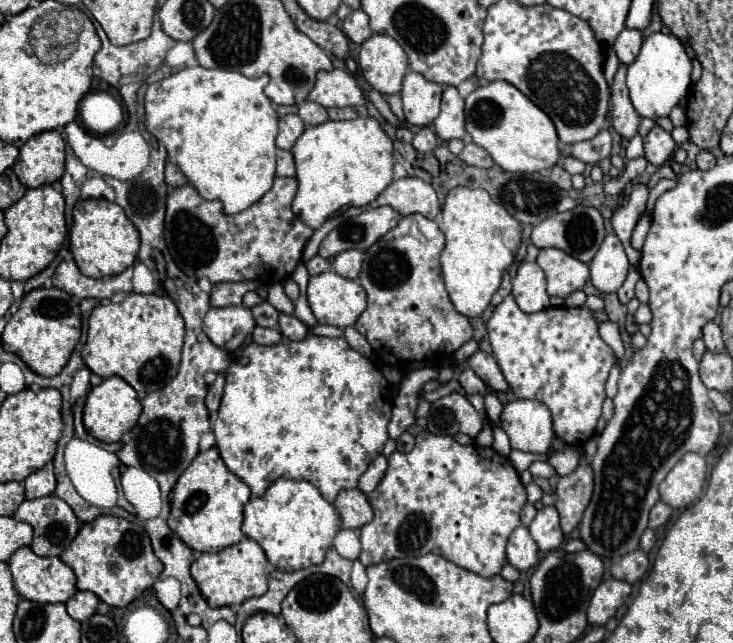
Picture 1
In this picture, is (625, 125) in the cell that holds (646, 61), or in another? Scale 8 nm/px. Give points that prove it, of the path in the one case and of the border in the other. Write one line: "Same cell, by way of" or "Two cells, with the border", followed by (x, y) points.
Two cells, with the border (627, 66), (626, 83), (630, 92), (630, 99), (632, 100), (632, 105), (634, 105), (634, 109), (636, 109), (638, 115), (640, 115), (641, 118)

